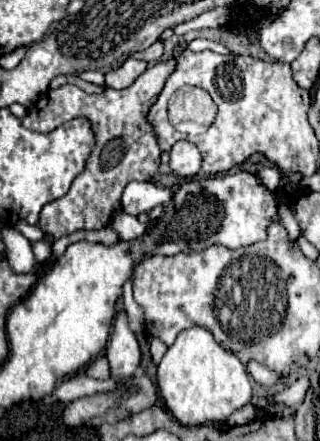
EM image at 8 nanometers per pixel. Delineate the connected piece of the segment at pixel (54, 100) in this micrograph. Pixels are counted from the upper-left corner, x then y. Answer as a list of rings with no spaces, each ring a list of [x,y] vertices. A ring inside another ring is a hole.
[[[174,59],[156,63],[154,67],[148,67],[130,87],[126,89],[112,89],[106,87],[102,93],[90,95],[76,85],[62,85],[58,89],[52,89],[44,93],[26,113],[22,119],[22,125],[32,131],[52,131],[54,127],[60,127],[64,121],[72,121],[76,117],[86,117],[92,125],[94,133],[94,147],[90,157],[86,159],[84,171],[72,181],[70,191],[44,205],[40,213],[38,227],[58,239],[64,235],[70,235],[74,231],[98,231],[110,225],[110,217],[120,209],[120,197],[124,187],[130,181],[150,181],[160,165],[160,147],[154,135],[154,127],[148,123],[148,111],[156,103],[164,81],[172,73],[172,67],[176,65]]]

